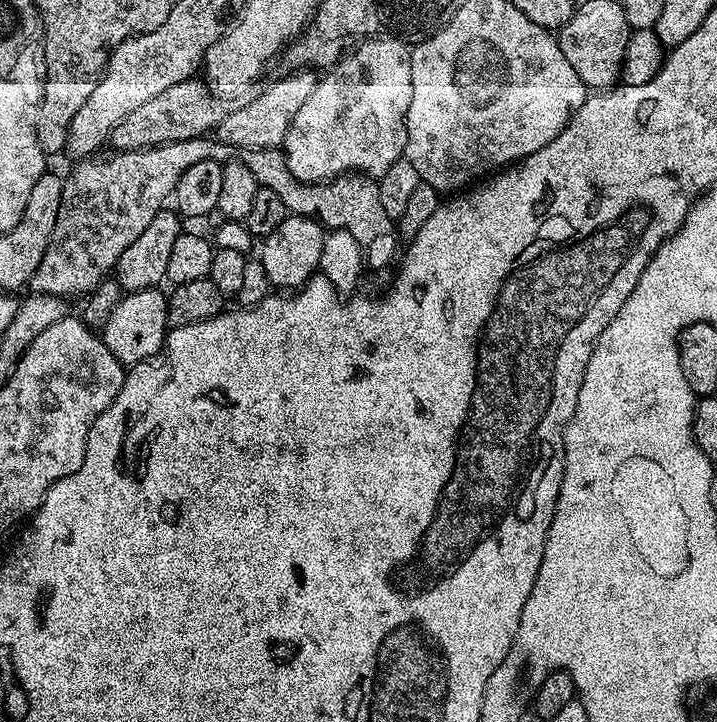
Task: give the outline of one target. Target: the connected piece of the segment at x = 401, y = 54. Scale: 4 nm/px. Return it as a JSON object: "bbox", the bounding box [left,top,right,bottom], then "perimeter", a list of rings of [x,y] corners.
{"bbox":[282,34,412,184],"perimeter":[[[387,34],[357,43],[340,61],[317,79],[310,98],[298,106],[294,122],[282,145],[290,174],[304,184],[323,184],[345,174],[379,178],[404,156],[408,141],[406,114],[410,110],[410,62],[412,48],[403,39]]]}

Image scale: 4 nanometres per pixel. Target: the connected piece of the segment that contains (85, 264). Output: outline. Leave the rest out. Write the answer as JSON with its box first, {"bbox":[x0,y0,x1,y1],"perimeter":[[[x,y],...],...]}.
{"bbox":[29,136,237,298],"perimeter":[[[207,136],[160,144],[158,147],[140,148],[138,151],[116,152],[106,161],[102,156],[77,161],[69,176],[63,179],[62,201],[58,208],[54,233],[51,234],[51,242],[43,254],[41,265],[31,276],[29,289],[36,294],[61,298],[87,295],[115,269],[122,251],[146,230],[154,215],[167,205],[165,202],[173,197],[182,173],[196,162],[212,160],[225,164],[235,159],[237,154],[236,148],[215,142]]]}

